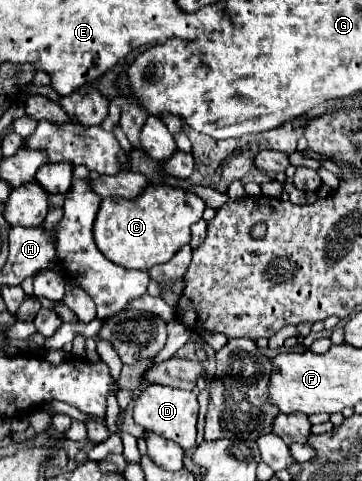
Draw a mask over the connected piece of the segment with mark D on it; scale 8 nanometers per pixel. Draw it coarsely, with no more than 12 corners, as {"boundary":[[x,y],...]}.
{"boundary":[[152,384],[134,422],[184,450],[196,442],[194,392]]}

